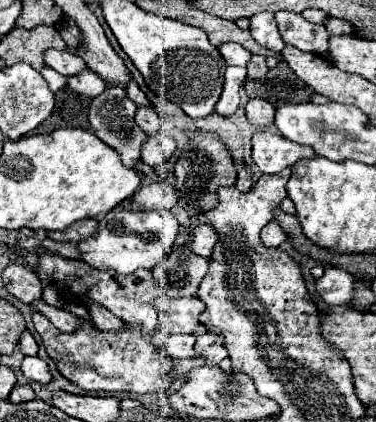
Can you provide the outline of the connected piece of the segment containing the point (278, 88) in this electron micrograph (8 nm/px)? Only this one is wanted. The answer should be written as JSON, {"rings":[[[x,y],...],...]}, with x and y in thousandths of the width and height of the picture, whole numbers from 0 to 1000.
{"rings":[[[742,142],[731,161],[721,161],[699,185],[668,190],[657,185],[646,213],[662,232],[705,232],[731,256],[753,246],[801,246],[816,242],[832,223],[795,185],[785,185],[779,166],[763,156],[758,142]]]}

